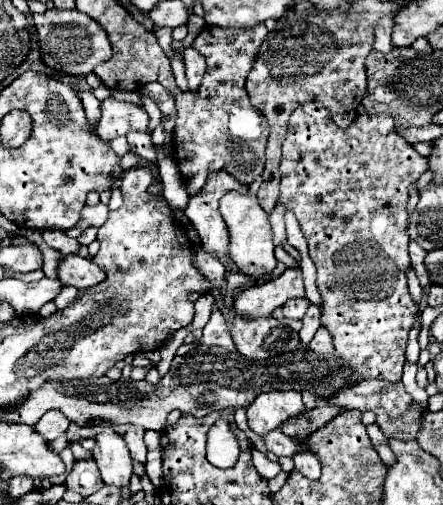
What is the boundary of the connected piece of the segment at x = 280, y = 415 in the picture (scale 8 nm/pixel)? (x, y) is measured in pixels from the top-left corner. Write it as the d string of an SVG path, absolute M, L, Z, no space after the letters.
M271 391L247 407L249 429L263 437L269 431L279 429L287 419L301 415L303 411L305 407L297 391Z

